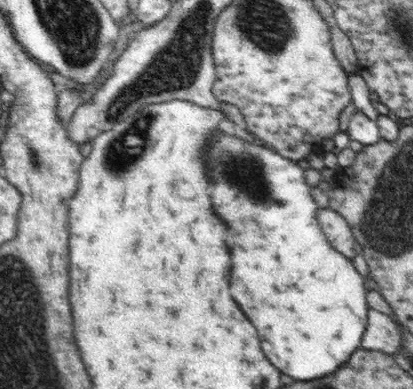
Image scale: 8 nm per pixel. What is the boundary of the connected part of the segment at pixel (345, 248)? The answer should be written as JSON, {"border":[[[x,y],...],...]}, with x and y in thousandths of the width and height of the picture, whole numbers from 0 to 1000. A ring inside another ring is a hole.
{"border":[[[770,532],[765,553],[772,581],[792,617],[826,653],[850,668],[862,658],[860,609],[835,558],[816,542],[806,542],[801,532]]]}

